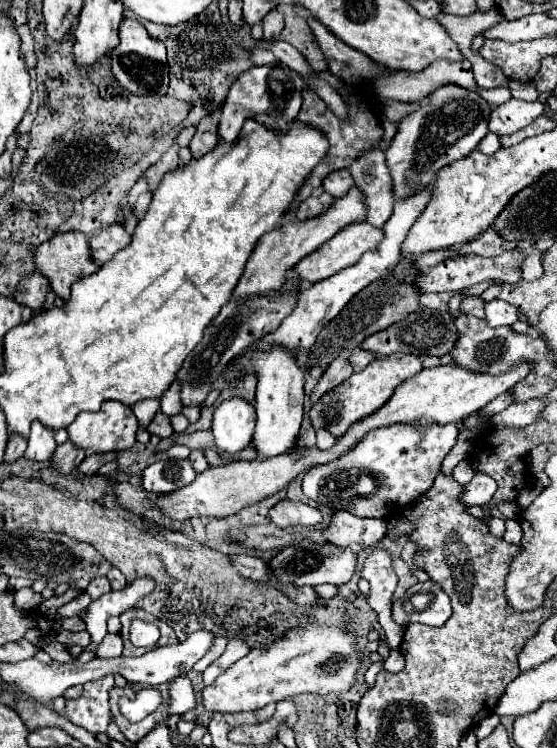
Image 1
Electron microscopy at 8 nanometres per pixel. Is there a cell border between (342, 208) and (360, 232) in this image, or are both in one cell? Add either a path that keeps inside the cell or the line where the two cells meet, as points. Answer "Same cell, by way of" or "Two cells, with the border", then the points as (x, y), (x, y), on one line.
Two cells, with the border (293, 270), (293, 267), (301, 259), (316, 251), (323, 243), (326, 243), (331, 237), (339, 233), (341, 229), (353, 223), (366, 222)

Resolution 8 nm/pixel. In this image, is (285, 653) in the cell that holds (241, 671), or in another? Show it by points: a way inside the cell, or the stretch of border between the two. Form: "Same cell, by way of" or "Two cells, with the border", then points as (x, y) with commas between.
Same cell, by way of (266, 674)

